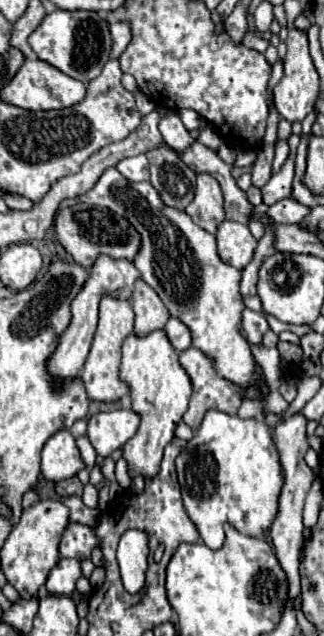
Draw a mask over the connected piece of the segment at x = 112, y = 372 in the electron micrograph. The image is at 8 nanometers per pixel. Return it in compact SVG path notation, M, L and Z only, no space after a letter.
M104 296L100 300L98 330L94 334L90 354L82 368L82 382L90 400L114 402L114 400L120 400L124 394L128 394L126 382L120 380L120 362L122 362L120 350L122 350L122 340L128 334L132 334L132 324L134 324L134 310L130 306L130 300L122 300L116 296Z

